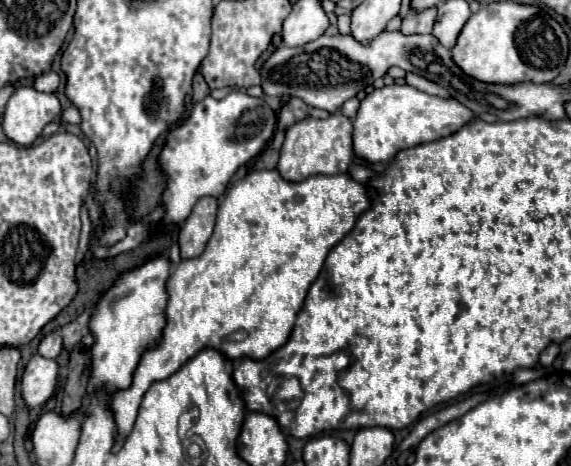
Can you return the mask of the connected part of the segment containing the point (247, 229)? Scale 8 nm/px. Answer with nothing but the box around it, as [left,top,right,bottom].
[109,170,373,450]

